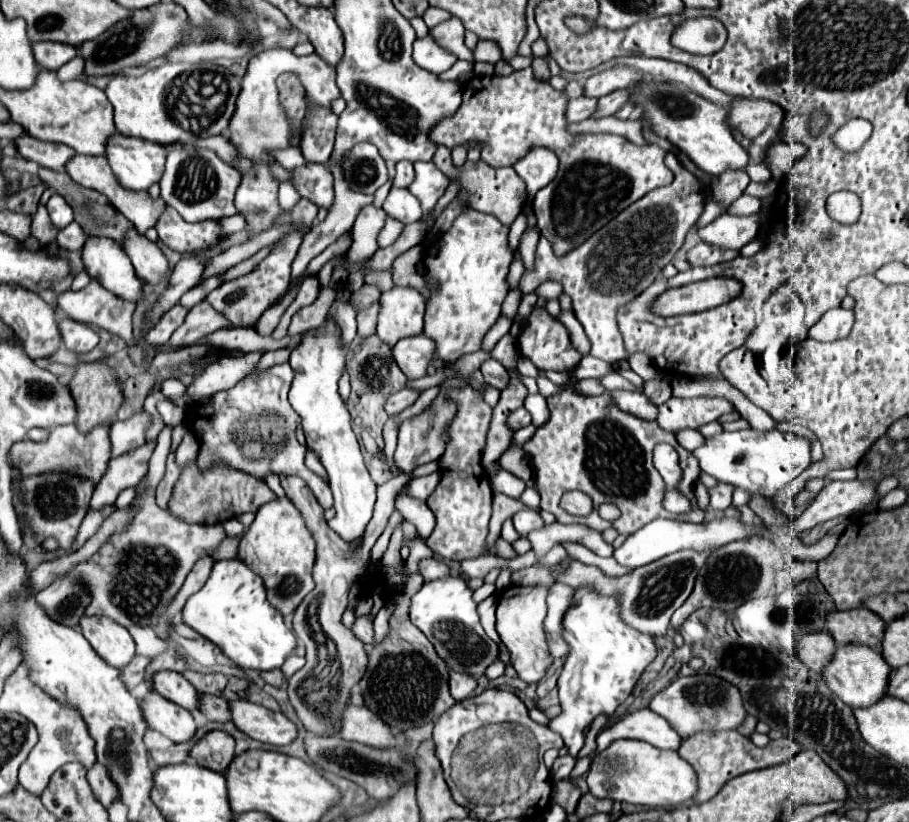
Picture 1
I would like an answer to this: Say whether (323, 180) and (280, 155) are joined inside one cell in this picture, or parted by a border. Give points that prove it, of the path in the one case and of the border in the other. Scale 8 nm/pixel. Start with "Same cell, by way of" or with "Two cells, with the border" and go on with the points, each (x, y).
Two cells, with the border (276, 163), (279, 163), (285, 170), (288, 170), (292, 173), (297, 168), (302, 168), (303, 166), (306, 166), (308, 163)

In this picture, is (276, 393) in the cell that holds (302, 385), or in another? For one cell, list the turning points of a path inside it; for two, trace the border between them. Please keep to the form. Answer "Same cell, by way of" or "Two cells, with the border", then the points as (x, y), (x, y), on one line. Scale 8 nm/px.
Two cells, with the border (288, 363), (294, 372), (288, 399), (293, 410), (300, 416), (308, 449)

